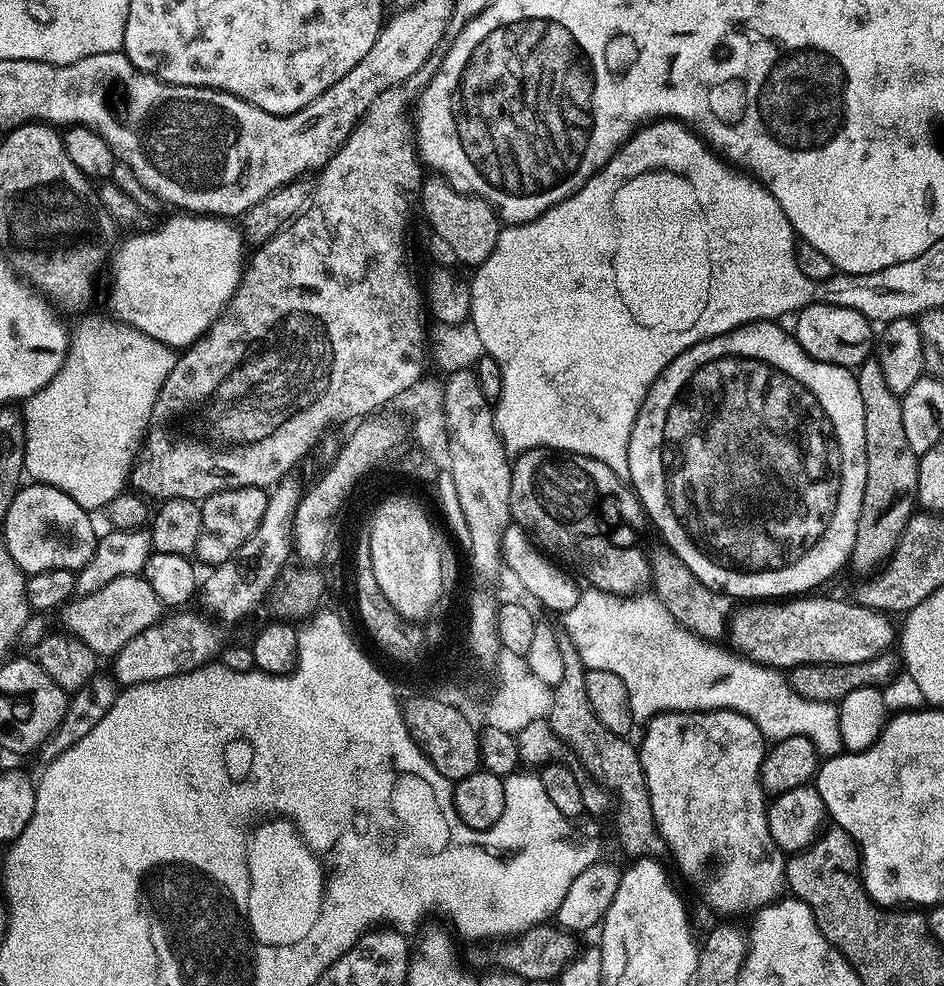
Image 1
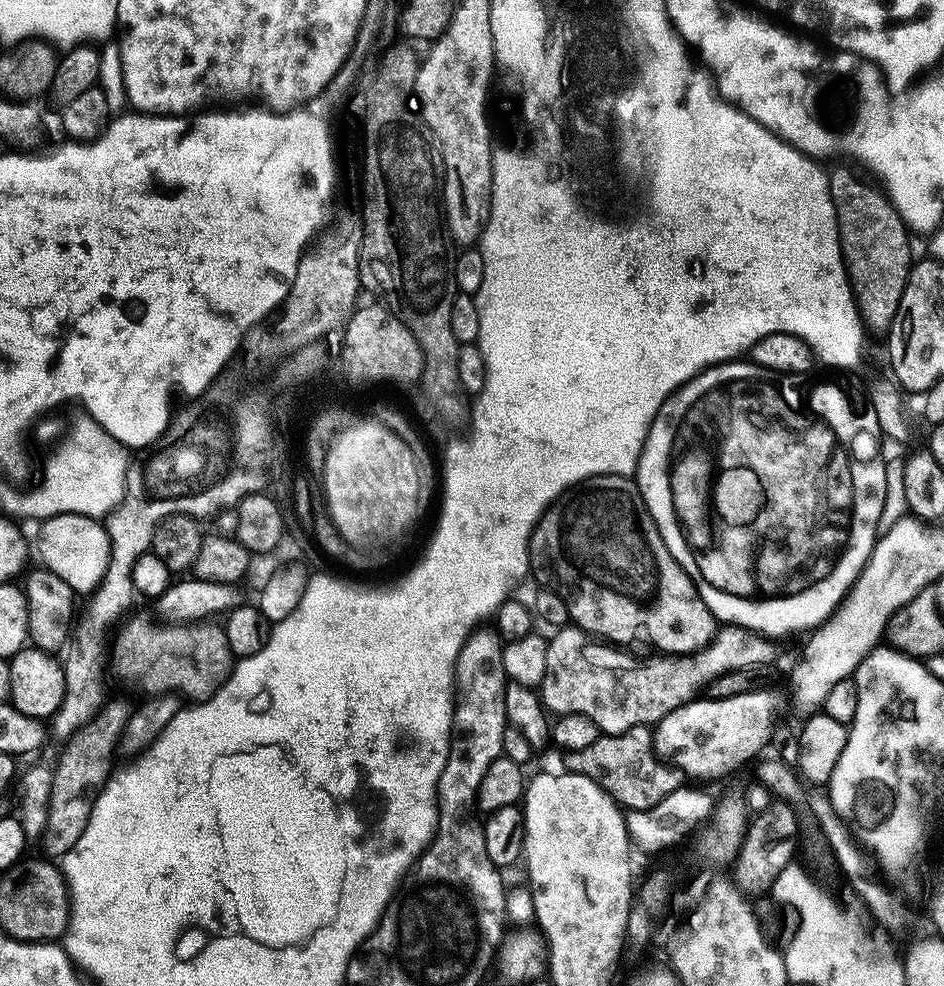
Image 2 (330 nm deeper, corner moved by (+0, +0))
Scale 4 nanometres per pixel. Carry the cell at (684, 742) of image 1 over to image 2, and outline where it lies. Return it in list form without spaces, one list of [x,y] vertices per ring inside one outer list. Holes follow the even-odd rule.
[[[761,690],[759,692],[751,692],[750,694],[738,694],[734,698],[722,698],[721,700],[709,700],[707,698],[697,698],[692,700],[689,704],[684,704],[678,710],[674,710],[670,714],[666,714],[660,719],[660,723],[654,728],[654,747],[656,755],[661,760],[672,765],[673,768],[679,768],[684,773],[685,777],[694,779],[696,782],[704,782],[700,780],[720,780],[723,776],[728,776],[731,772],[736,772],[743,766],[747,760],[755,761],[761,755],[760,751],[768,744],[768,739],[772,736],[772,715],[776,712],[776,700],[768,693],[768,690]]]

